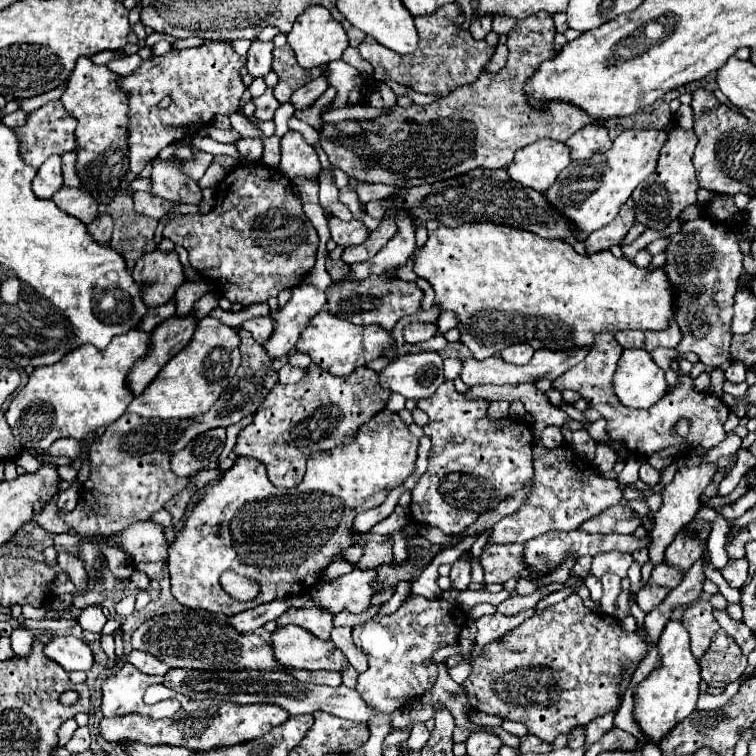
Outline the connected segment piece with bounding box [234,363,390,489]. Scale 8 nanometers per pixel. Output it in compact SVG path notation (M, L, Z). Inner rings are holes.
M312 363L304 379L294 385L276 385L268 393L254 421L238 433L234 453L262 461L276 487L296 487L304 477L306 457L312 451L328 451L352 443L358 429L380 413L388 399L390 393L378 385L378 373L368 367L354 369L348 377L334 377Z

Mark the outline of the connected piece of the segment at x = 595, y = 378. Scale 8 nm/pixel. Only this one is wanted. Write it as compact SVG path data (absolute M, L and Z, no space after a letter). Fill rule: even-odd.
M600 333L600 337L596 337L592 349L588 351L586 359L578 365L574 365L572 369L568 369L566 373L562 373L552 387L558 391L570 389L580 393L582 399L588 401L590 407L594 407L604 419L606 419L606 431L614 441L624 443L632 453L636 455L652 455L660 449L670 447L678 437L674 433L674 425L678 419L688 419L690 423L690 433L688 433L688 445L700 455L708 449L712 449L714 445L718 445L720 441L724 441L726 431L724 431L724 421L728 419L728 407L712 397L712 395L704 395L692 389L692 379L690 377L682 377L682 381L668 391L656 405L652 405L652 409L628 409L624 407L618 397L612 391L612 375L616 371L616 363L620 359L622 347L618 345L618 341L614 339L612 333Z

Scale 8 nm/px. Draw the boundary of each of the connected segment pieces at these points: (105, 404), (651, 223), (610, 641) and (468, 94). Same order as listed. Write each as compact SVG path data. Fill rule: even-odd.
M130 329L118 337L112 337L106 349L94 345L82 345L68 353L64 361L50 367L34 369L26 387L12 399L6 421L14 437L24 449L48 451L48 447L62 437L84 439L90 431L98 431L116 419L120 419L132 401L132 393L126 389L126 375L138 357L144 357L150 347L150 333Z
M674 125L668 133L668 139L660 151L660 159L656 165L656 171L632 193L634 209L636 209L636 221L644 223L646 227L664 229L668 227L684 207L696 203L696 191L700 189L694 165L692 165L692 153L696 149L698 137L694 131L688 131L680 125Z
M572 593L562 603L538 611L522 625L510 629L504 637L486 645L472 663L472 673L462 683L468 705L474 711L500 715L508 721L524 723L532 735L552 743L560 733L568 733L576 725L588 725L592 719L616 711L620 707L618 685L622 669L628 663L638 663L646 655L646 643L638 633L626 633L620 621L606 613L594 613L584 607L578 593Z
M536 13L522 21L518 21L512 31L508 33L508 61L506 67L498 73L482 73L476 83L462 85L452 91L448 97L434 101L432 105L410 105L408 109L392 107L390 115L382 115L374 121L340 121L340 123L324 123L318 131L318 143L328 155L332 167L342 169L348 177L366 183L384 183L384 185L424 185L424 183L438 183L446 181L456 175L464 175L476 167L480 169L504 169L520 147L526 147L538 139L554 139L566 141L578 129L590 125L590 117L580 113L576 105L564 105L564 101L552 101L544 113L536 113L532 105L528 105L528 95L524 93L524 81L540 67L542 61L554 57L554 35L556 27L550 13Z

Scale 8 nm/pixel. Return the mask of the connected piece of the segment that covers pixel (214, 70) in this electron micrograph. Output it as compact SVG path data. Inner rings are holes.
M214 41L194 49L152 57L144 61L138 71L124 77L120 87L130 93L130 171L138 175L166 145L194 137L202 127L210 125L216 115L236 113L238 101L246 89L240 77L244 65L246 57L240 57L230 45ZM164 97L172 97L168 107L160 105Z

